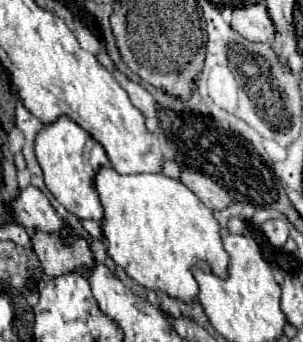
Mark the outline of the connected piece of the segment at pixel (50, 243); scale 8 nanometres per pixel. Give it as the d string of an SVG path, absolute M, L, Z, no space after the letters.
M34 231L32 245L48 277L66 275L72 271L86 273L94 265L86 239L76 233L72 233L72 245L64 245L64 241L60 241L60 237L52 237L52 233Z

